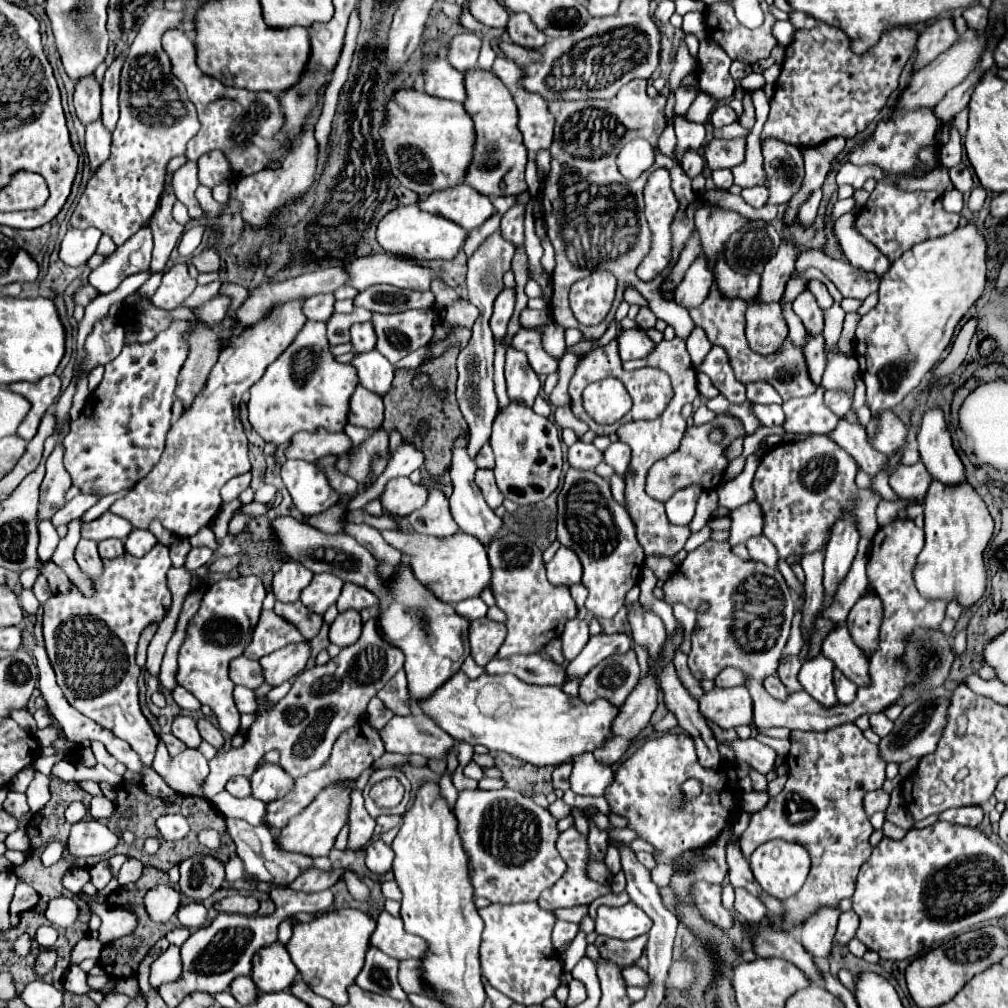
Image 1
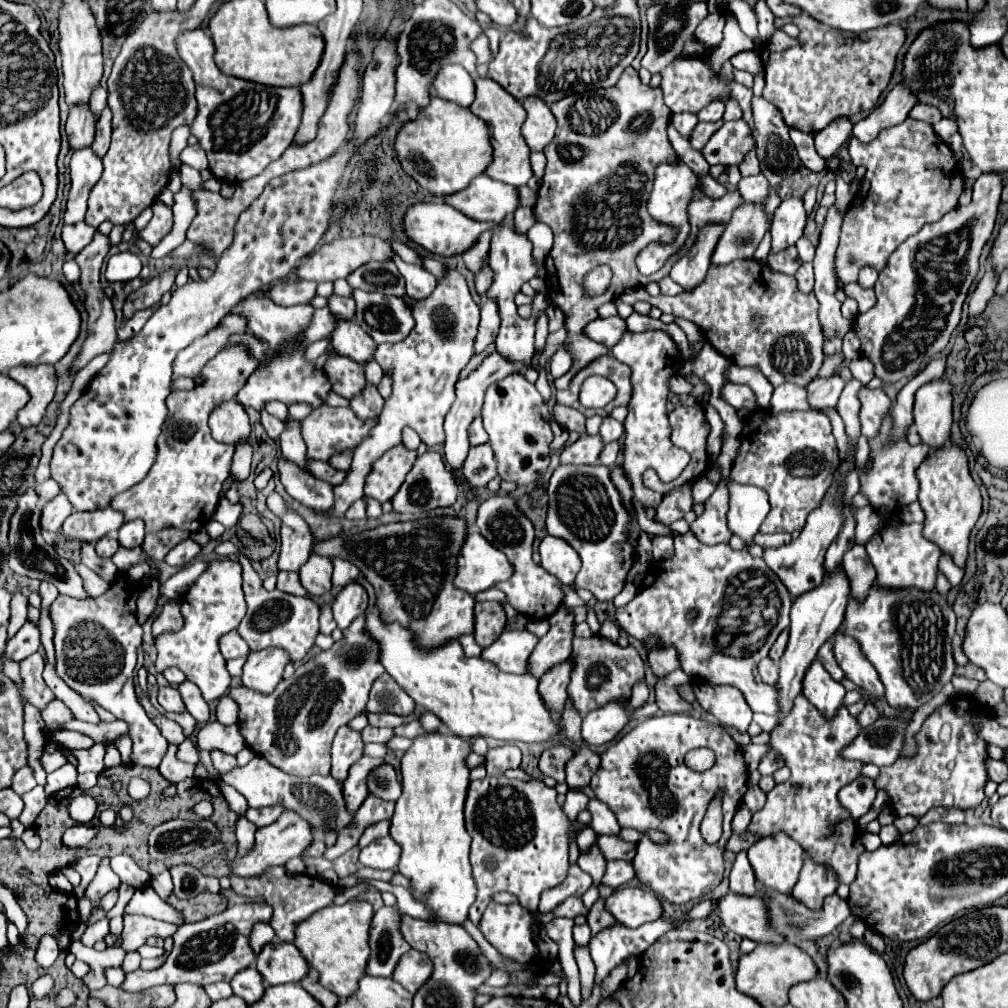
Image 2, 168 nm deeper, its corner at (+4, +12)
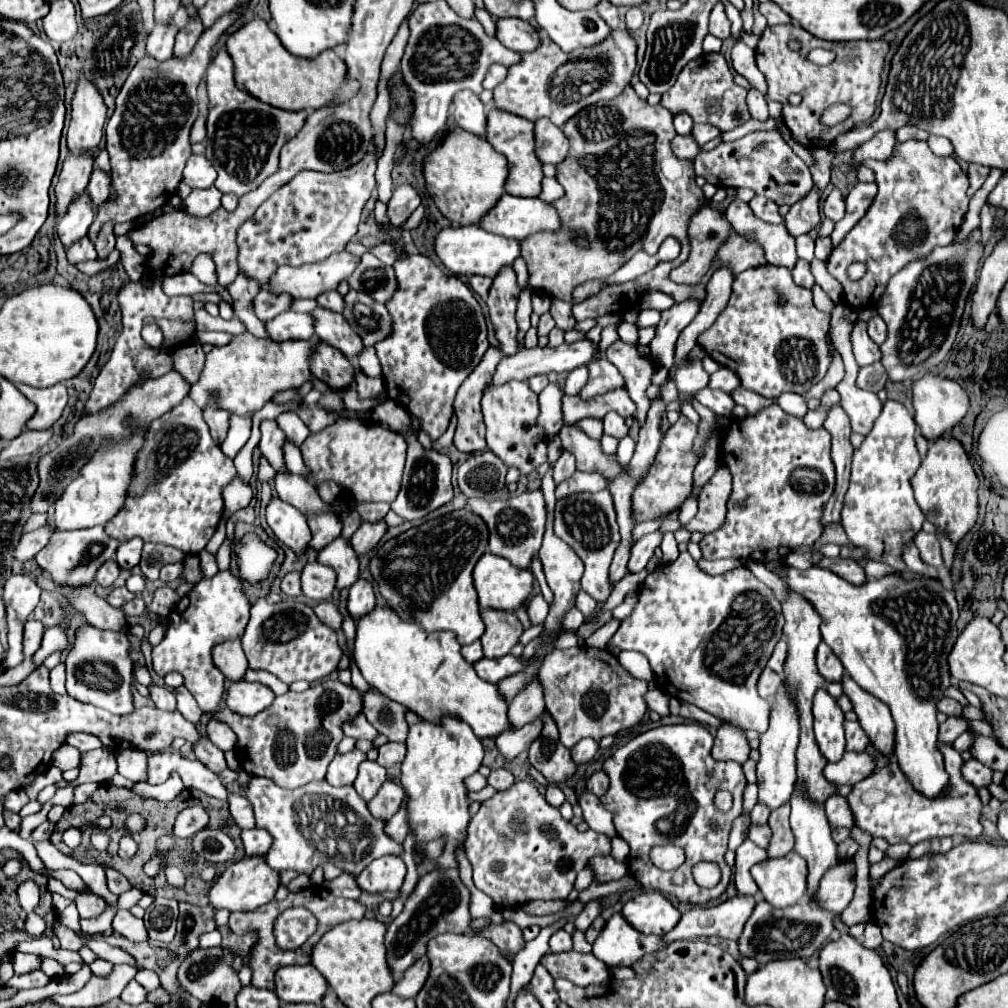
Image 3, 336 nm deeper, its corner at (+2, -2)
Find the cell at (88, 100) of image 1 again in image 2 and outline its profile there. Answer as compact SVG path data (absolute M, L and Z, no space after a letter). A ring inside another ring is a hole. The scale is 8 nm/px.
M76 104L70 108L68 122L66 122L66 134L68 134L72 150L92 144L94 126L96 126L96 116L88 104Z

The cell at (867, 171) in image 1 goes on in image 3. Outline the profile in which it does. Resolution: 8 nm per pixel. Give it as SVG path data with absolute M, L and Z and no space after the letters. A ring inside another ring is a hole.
M832 190L830 196L824 202L824 214L826 214L826 218L830 218L832 222L838 222L838 220L844 218L844 212L846 212L846 204L844 204L842 194L838 190Z

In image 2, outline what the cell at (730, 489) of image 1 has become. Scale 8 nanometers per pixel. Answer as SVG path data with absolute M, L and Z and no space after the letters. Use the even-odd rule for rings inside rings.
M702 476L698 482L692 484L694 500L696 500L696 502L704 502L716 488L718 488L718 482L712 482L712 480L708 480L706 476Z

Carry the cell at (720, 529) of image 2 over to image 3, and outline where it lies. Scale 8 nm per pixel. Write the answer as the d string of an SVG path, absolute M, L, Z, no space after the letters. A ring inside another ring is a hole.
M692 398L692 406L700 414L698 436L692 446L694 454L702 458L706 440L712 434L720 434L720 462L730 470L734 480L724 526L706 534L700 542L704 558L738 558L742 562L750 558L756 562L772 562L786 558L793 546L812 546L822 534L822 510L834 492L830 434L822 428L806 428L800 418L786 414L778 404L742 420L732 418L726 430L718 426L718 416L696 398Z

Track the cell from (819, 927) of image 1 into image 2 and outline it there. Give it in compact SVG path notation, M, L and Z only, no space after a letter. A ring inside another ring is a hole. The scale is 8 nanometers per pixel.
M806 858L800 878L796 886L792 888L790 896L794 900L800 900L806 908L820 910L824 904L824 898L836 892L836 876L832 876L830 868L820 868L820 864L812 864L812 860Z

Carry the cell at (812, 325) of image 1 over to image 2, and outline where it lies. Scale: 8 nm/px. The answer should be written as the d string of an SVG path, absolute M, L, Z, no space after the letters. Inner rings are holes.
M802 264L800 270L796 272L796 280L798 280L798 290L812 294L814 292L814 272L812 272L812 264Z

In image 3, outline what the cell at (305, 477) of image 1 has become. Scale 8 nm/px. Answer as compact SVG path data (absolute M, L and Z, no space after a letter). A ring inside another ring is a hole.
M284 412L276 418L278 426L286 432L286 438L290 438L294 444L300 446L300 442L306 440L306 436L310 434L310 430L306 428L306 424L298 418L296 412Z

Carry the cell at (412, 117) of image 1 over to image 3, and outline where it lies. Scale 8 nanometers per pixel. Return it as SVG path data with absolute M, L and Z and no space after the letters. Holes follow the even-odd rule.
M454 126L450 128L442 144L424 160L424 178L438 210L454 226L480 224L482 216L490 212L504 194L508 160L506 156L496 152L484 138L478 138Z

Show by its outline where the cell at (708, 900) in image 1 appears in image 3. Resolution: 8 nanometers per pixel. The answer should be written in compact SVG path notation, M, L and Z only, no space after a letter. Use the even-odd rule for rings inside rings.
M696 722L658 726L632 738L604 760L604 770L610 776L610 790L600 800L614 816L612 822L616 834L630 846L628 868L632 876L642 882L646 890L674 894L678 900L692 904L716 900L728 886L732 870L724 862L724 854L728 848L732 822L742 812L742 790L746 786L746 778L738 762L714 762L714 758L710 758L712 742L714 738L708 728ZM718 790L728 790L734 798L734 804L728 812L720 812L714 806L714 796ZM712 822L718 826L716 830L710 828ZM660 840L670 840L674 846L684 850L686 862L678 870L664 872L650 862L650 848L658 846ZM702 860L716 862L724 872L714 888L700 888L692 878L692 866Z

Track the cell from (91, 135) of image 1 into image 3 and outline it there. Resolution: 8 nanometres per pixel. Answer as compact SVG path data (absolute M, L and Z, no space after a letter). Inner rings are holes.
M84 192L82 198L78 198L78 202L74 202L74 206L70 206L66 218L62 218L58 222L56 234L64 248L70 248L76 240L80 240L88 234L88 228L94 220L94 208L90 206L88 200L90 198L86 198L86 192Z

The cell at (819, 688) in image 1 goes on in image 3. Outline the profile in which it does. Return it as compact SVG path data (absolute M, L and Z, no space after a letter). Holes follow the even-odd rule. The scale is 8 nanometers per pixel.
M822 688L814 696L814 734L822 756L828 762L838 762L844 754L844 712L836 700Z

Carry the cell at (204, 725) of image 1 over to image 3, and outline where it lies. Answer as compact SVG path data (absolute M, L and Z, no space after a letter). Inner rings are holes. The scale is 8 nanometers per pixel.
M178 686L178 688L174 690L174 696L176 696L176 702L178 702L176 710L178 710L186 720L190 720L192 724L196 724L196 722L200 720L200 716L202 716L202 710L198 710L198 704L194 702L192 694L190 694L184 686Z

